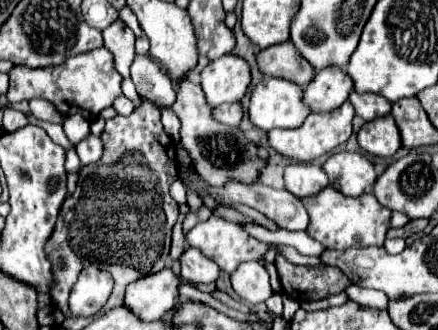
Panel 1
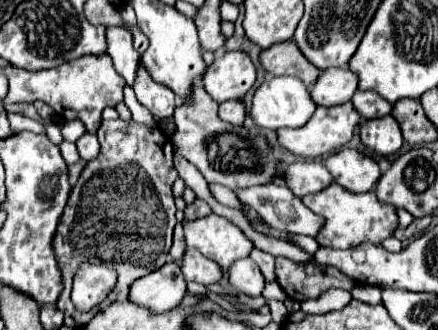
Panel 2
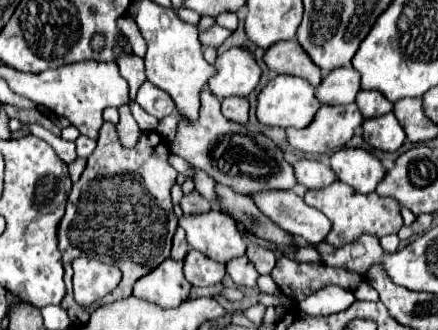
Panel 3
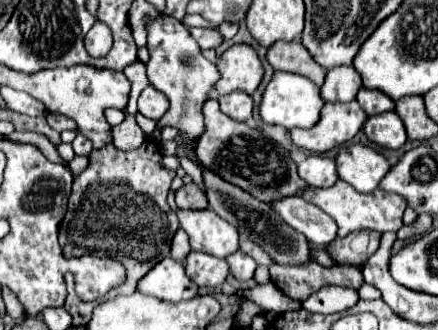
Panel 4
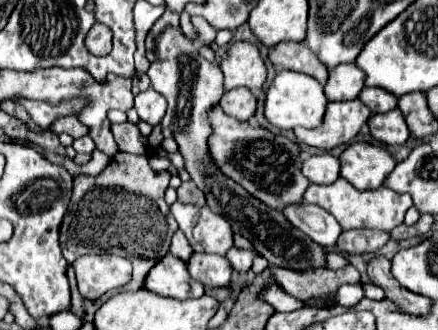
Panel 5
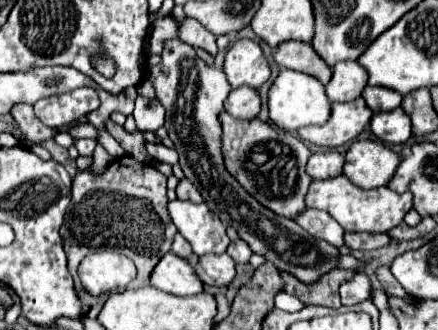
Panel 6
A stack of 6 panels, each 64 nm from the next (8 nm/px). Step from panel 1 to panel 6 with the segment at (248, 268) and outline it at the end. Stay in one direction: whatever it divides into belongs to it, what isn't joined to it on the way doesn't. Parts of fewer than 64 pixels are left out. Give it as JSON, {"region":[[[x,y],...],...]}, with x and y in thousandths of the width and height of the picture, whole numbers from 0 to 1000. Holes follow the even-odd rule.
{"region":[[[530,733],[525,745],[521,745],[521,770],[530,776],[530,788],[539,794],[539,800],[566,800],[566,788],[571,788],[571,776],[575,776],[575,758],[566,752],[566,739],[562,733]]]}

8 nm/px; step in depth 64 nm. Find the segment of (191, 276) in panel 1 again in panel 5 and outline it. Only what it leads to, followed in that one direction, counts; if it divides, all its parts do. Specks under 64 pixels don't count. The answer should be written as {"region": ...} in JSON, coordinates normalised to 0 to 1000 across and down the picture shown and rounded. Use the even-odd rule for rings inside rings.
{"region":[[[443,764],[425,794],[425,806],[434,836],[470,873],[502,873],[525,861],[530,806],[511,776]]]}

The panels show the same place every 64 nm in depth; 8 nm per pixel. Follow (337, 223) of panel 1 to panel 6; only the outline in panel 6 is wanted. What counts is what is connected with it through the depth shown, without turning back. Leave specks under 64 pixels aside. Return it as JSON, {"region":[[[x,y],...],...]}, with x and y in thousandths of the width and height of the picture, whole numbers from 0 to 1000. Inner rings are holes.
{"region":[[[767,533],[740,552],[712,552],[699,588],[699,618],[712,630],[744,636],[785,697],[799,703],[886,703],[909,685],[927,642],[941,630],[941,588],[904,588],[886,564],[868,564],[854,576],[813,570],[790,533]]]}

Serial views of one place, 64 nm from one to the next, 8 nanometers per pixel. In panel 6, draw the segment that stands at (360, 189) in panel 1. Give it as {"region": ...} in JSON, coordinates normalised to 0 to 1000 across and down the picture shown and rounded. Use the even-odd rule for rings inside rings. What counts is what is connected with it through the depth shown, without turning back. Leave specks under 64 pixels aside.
{"region":[[[813,424],[795,448],[785,479],[790,479],[790,497],[781,527],[804,558],[831,576],[881,564],[913,491],[904,461],[849,424]]]}

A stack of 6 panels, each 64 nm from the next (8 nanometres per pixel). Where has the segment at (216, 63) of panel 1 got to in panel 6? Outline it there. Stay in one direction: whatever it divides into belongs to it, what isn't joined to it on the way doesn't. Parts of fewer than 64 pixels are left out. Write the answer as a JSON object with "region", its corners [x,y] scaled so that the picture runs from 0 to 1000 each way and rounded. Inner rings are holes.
{"region":[[[539,121],[511,182],[511,224],[530,267],[594,267],[616,236],[612,188],[580,121]]]}

